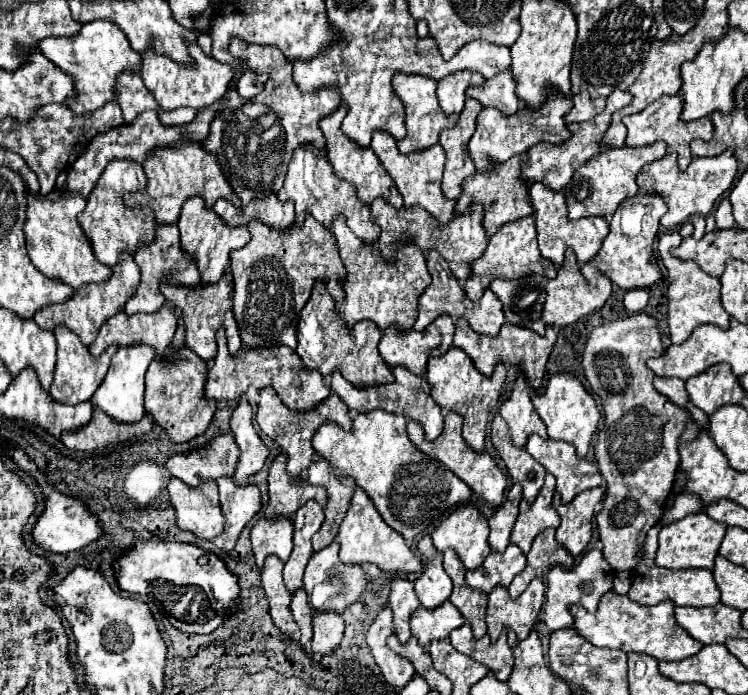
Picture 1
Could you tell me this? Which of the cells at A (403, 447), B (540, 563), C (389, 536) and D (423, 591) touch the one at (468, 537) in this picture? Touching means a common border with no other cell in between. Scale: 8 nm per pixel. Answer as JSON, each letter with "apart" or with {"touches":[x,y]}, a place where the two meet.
{"A":{"touches":[447,516]},"B":"apart","C":"apart","D":{"touches":[434,545]}}

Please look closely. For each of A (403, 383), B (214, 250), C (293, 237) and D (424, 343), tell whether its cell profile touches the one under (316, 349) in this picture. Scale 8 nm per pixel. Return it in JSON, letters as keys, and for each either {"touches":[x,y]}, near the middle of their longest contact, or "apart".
{"A":{"touches":[343,375]},"B":"apart","C":{"touches":[307,302]},"D":{"touches":[380,353]}}

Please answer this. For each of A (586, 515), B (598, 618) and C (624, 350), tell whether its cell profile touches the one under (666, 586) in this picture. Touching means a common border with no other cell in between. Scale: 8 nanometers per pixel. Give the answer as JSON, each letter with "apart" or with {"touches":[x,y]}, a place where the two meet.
{"A":"apart","B":{"touches":[650,605]},"C":{"touches":[643,544]}}

